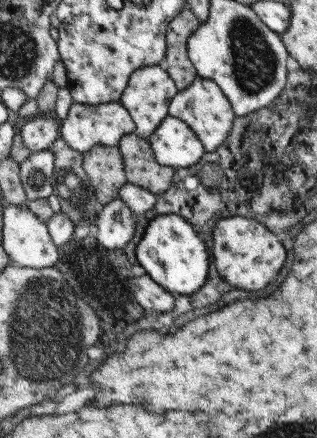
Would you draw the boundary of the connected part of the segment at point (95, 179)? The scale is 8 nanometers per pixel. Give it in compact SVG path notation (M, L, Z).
M96 146L92 151L83 153L82 166L91 180L90 184L93 186L99 202L107 204L109 201L119 198L119 189L128 181L125 175L124 161L117 146L113 148Z

